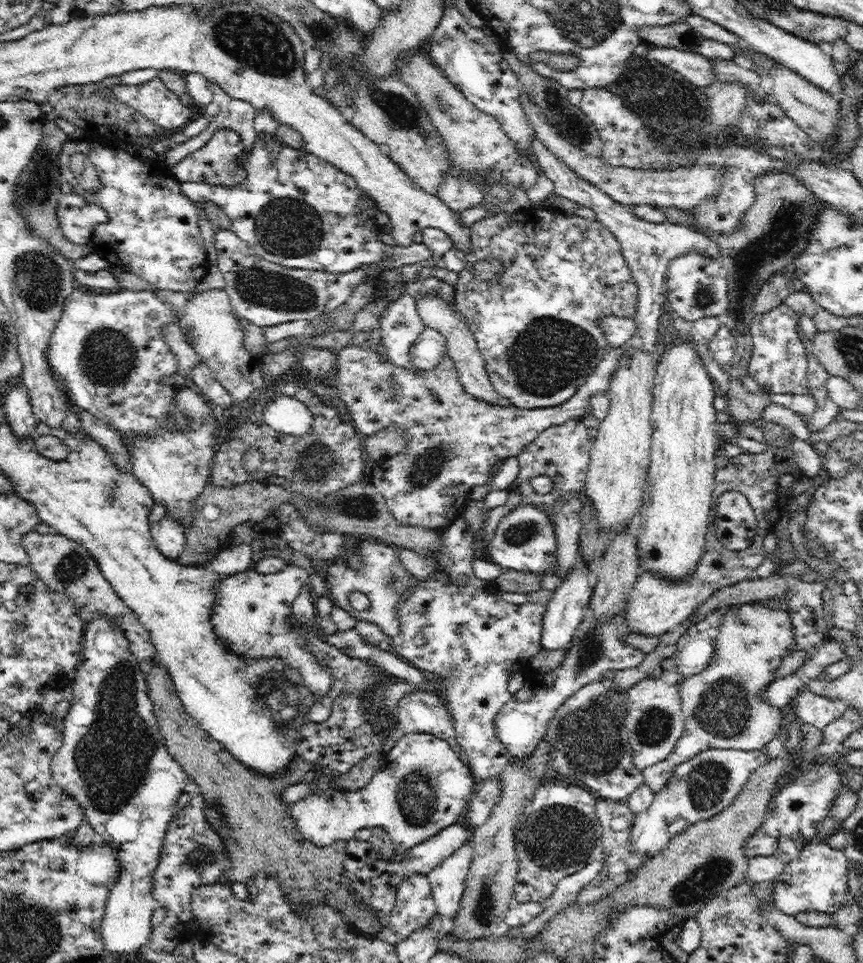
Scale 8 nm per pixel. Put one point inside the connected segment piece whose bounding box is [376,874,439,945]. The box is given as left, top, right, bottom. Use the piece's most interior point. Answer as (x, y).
(415, 909)

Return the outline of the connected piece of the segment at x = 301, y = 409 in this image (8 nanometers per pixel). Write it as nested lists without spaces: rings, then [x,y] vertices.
[[[290,396],[274,398],[264,408],[266,424],[277,432],[290,435],[301,436],[310,433],[313,428],[312,417],[306,404]]]

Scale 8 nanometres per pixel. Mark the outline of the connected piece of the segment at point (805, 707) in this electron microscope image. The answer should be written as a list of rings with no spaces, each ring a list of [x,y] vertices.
[[[804,688],[795,698],[795,714],[801,723],[808,723],[824,730],[830,722],[838,720],[847,704],[837,698],[828,698]]]

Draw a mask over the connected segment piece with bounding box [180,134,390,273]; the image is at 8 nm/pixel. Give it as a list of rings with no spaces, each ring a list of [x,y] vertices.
[[[264,135],[252,148],[247,152],[248,164],[246,165],[243,174],[240,176],[239,183],[234,185],[212,185],[204,182],[181,182],[180,186],[182,192],[194,202],[214,202],[217,204],[224,212],[230,221],[230,230],[244,242],[248,243],[248,246],[256,253],[258,256],[262,257],[270,263],[276,263],[286,268],[296,268],[300,267],[306,270],[317,270],[326,271],[329,273],[345,273],[351,270],[361,267],[362,265],[371,265],[372,263],[378,263],[378,265],[383,267],[383,262],[387,257],[387,252],[390,246],[385,245],[384,242],[378,239],[378,234],[381,231],[377,223],[370,221],[368,215],[364,213],[358,213],[358,204],[360,204],[360,196],[364,193],[363,190],[354,181],[352,176],[342,172],[342,170],[336,168],[333,164],[330,164],[327,160],[318,158],[314,154],[308,151],[297,148],[292,148],[290,146],[284,145],[280,139],[276,138],[276,135]]]

